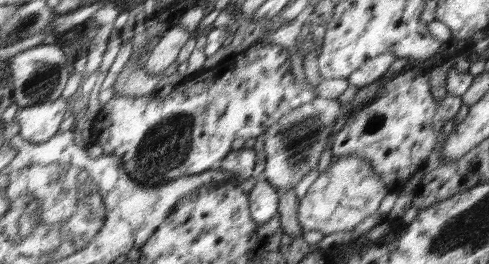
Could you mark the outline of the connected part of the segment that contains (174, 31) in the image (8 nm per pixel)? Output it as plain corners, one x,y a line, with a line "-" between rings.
170,26
152,47
148,60
143,65
144,70
149,74
159,74
163,69
167,69
176,61
182,45
187,43
194,34
195,32
183,26

